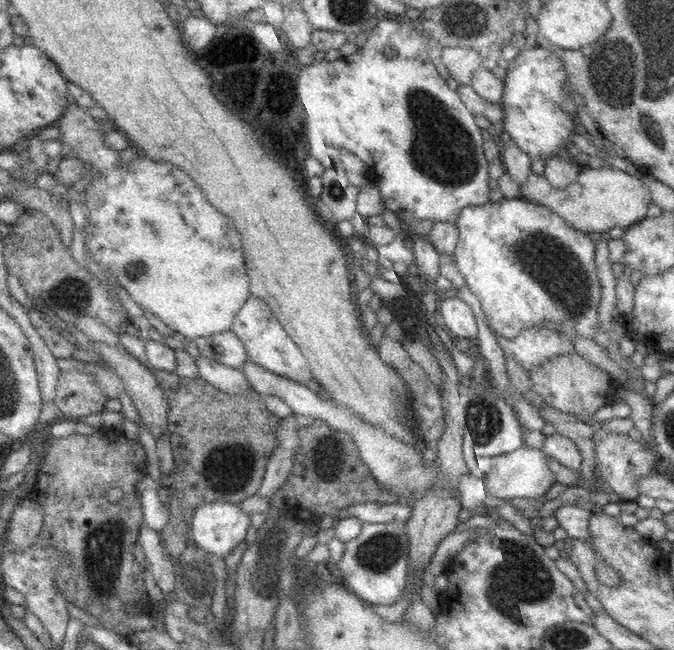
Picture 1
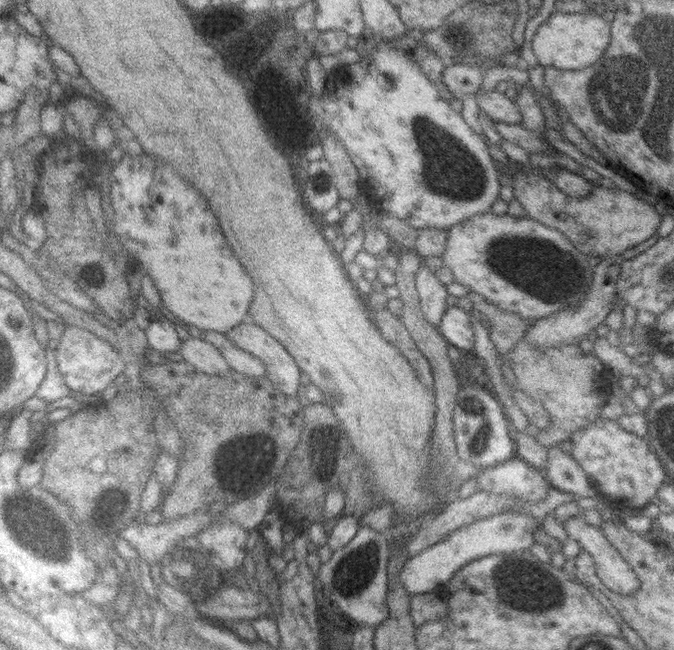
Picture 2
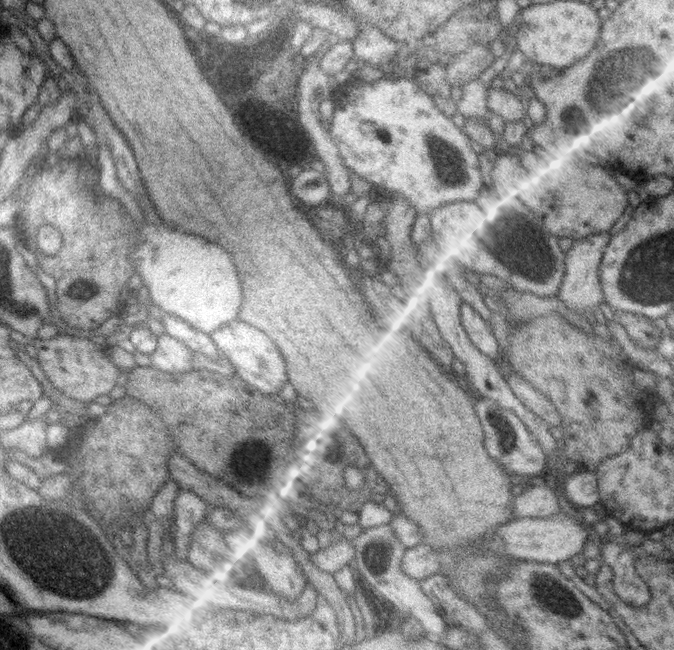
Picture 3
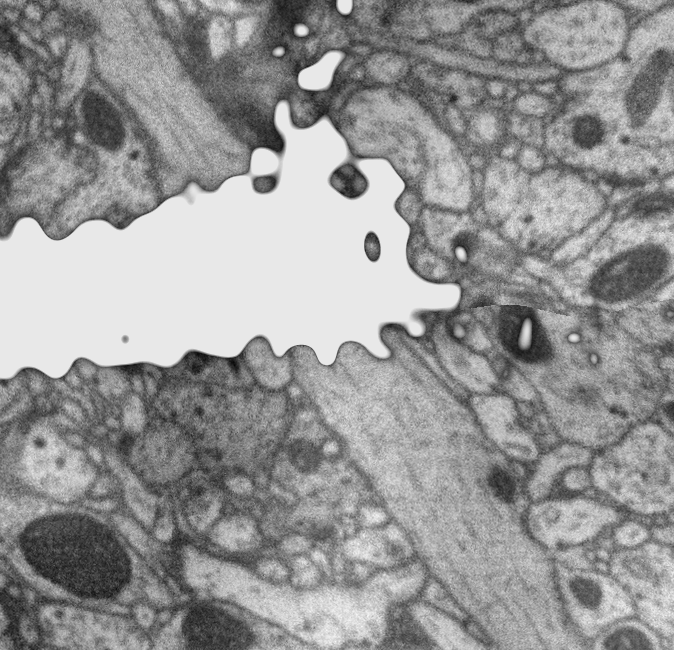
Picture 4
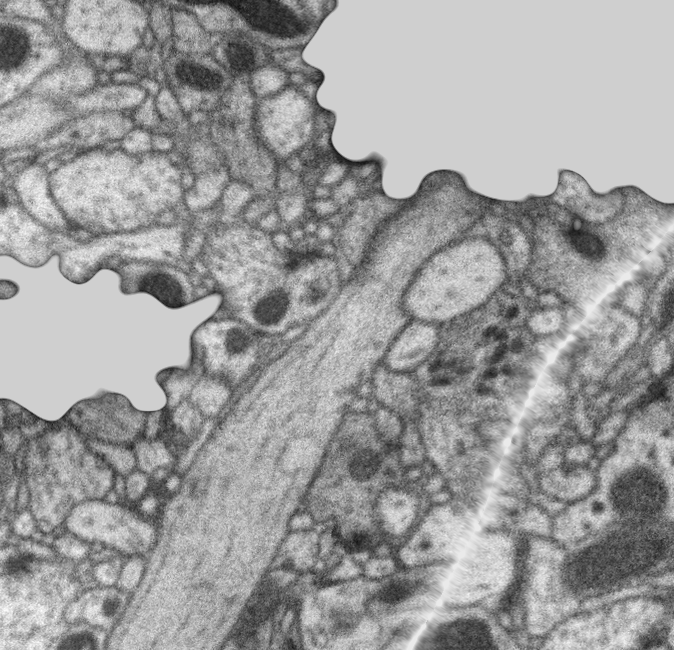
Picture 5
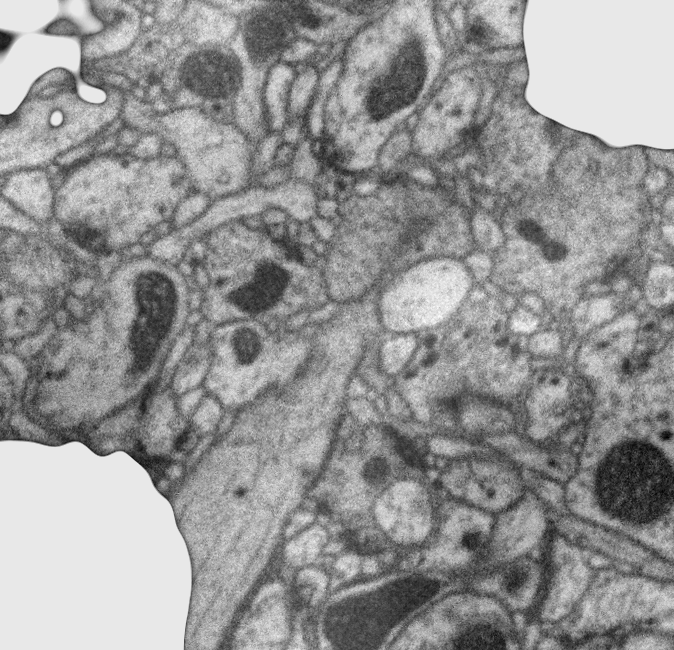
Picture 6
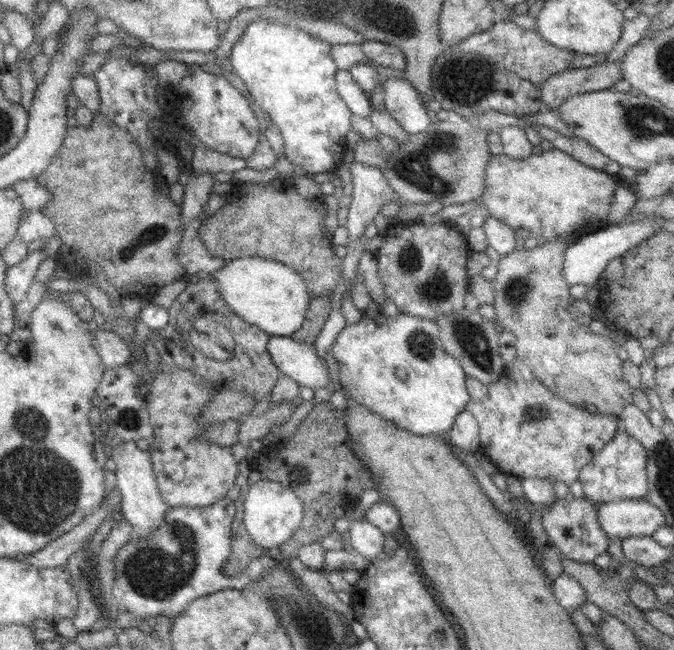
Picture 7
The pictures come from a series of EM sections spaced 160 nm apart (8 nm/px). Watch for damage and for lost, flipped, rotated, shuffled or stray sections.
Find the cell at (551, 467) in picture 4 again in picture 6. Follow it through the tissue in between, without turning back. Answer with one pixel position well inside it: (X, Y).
(30, 432)

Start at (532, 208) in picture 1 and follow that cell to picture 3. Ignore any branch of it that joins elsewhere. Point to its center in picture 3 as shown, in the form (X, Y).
(495, 232)

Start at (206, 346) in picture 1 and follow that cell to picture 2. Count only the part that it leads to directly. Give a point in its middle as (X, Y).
(282, 370)

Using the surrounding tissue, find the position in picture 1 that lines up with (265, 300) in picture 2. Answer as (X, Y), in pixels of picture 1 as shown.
(268, 302)

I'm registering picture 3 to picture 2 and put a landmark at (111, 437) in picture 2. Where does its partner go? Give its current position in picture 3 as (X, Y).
(108, 451)

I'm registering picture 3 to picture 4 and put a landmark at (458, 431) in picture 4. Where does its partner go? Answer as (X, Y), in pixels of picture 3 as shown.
(472, 450)

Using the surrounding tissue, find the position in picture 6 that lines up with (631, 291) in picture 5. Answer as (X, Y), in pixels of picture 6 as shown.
(612, 281)

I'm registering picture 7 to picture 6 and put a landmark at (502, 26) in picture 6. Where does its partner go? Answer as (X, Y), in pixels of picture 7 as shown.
(171, 26)

